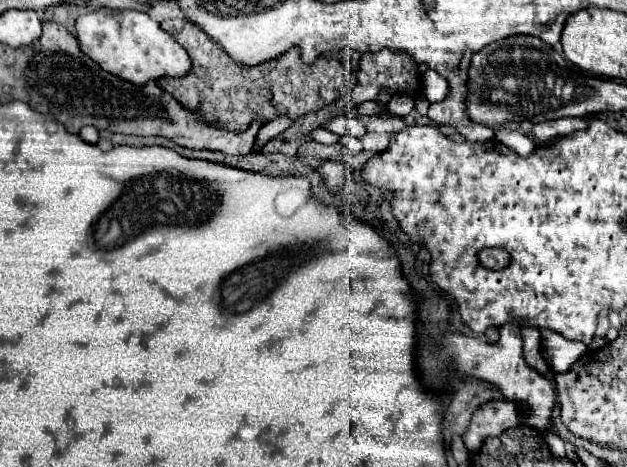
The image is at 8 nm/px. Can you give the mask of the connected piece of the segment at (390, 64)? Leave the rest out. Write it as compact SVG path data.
M390 50L364 54L360 60L358 86L352 90L352 98L360 104L366 100L374 100L380 90L418 96L418 66L414 66L410 58L402 58L402 54L390 54Z

